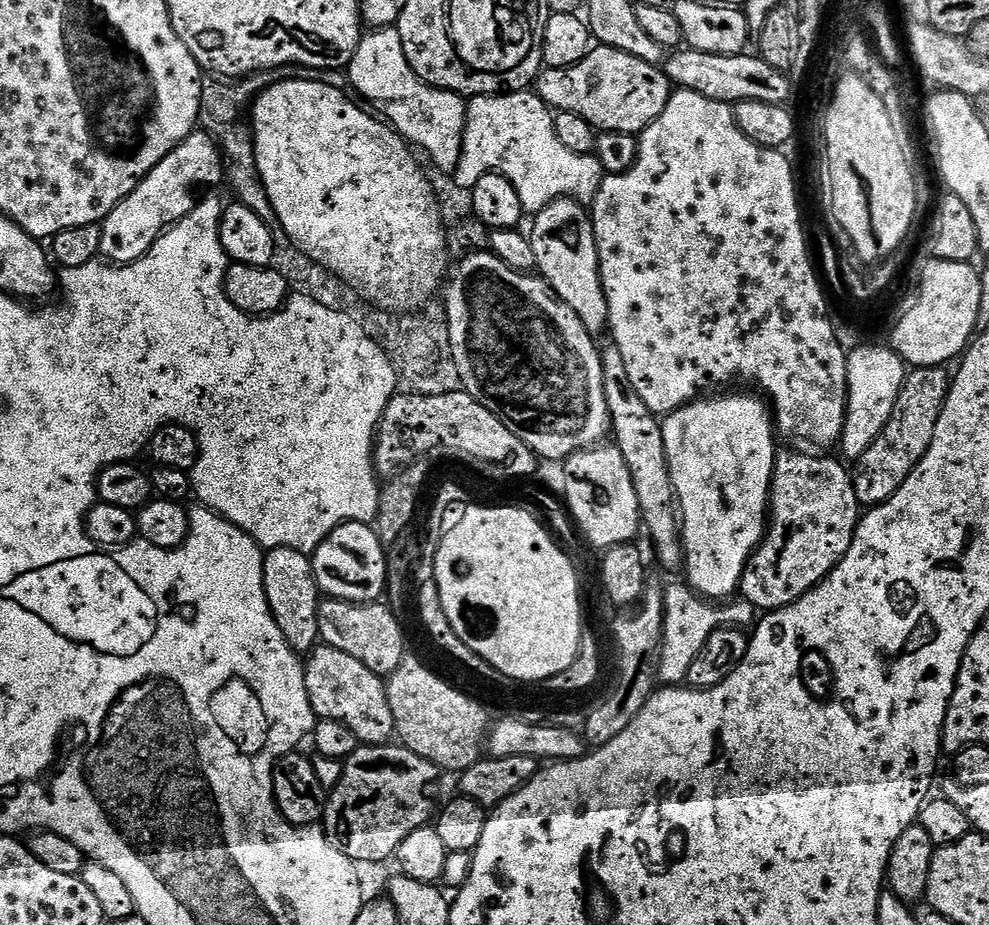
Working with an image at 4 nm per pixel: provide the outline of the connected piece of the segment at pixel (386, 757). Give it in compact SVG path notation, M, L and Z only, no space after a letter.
M399 743L357 746L354 754L344 761L338 786L328 793L322 821L324 833L357 865L391 861L405 838L433 819L434 808L432 812L428 791L436 775L436 765Z

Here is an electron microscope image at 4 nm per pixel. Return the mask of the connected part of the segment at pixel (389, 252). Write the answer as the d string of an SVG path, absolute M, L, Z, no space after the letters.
M309 78L306 81L281 80L280 83L271 84L265 88L255 97L250 108L250 127L256 141L256 165L260 171L260 180L264 183L264 189L272 203L271 215L276 215L281 230L288 235L288 240L297 248L297 253L308 256L314 263L321 264L337 279L348 283L358 295L371 305L391 314L401 314L400 312L406 311L411 306L412 292L439 293L449 275L450 236L446 228L444 232L444 218L446 219L446 216L442 211L441 201L440 204L436 201L436 192L432 189L427 174L420 169L419 162L412 157L413 149L408 141L383 119L373 115L371 111L368 111L369 113L363 112L358 105L352 104L348 94L347 91L338 89L332 84L323 84L319 78Z

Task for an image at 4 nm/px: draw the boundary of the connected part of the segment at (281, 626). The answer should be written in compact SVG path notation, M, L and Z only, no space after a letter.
M293 548L271 549L264 557L264 585L274 622L278 622L278 630L282 630L286 642L290 642L297 654L311 653L320 640L318 606L322 593L316 584L310 556Z

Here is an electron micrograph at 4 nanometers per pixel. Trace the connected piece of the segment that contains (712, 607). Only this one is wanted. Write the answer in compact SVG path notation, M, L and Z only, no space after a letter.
M687 583L667 585L664 588L664 629L660 643L658 669L658 680L661 685L680 686L687 681L690 666L694 666L694 658L698 658L702 646L706 646L710 634L714 634L716 628L721 625L748 626L744 624L751 625L758 616L757 609L743 598L736 598L725 603L721 607L724 608L721 612L716 608L719 607L713 601L701 596Z

